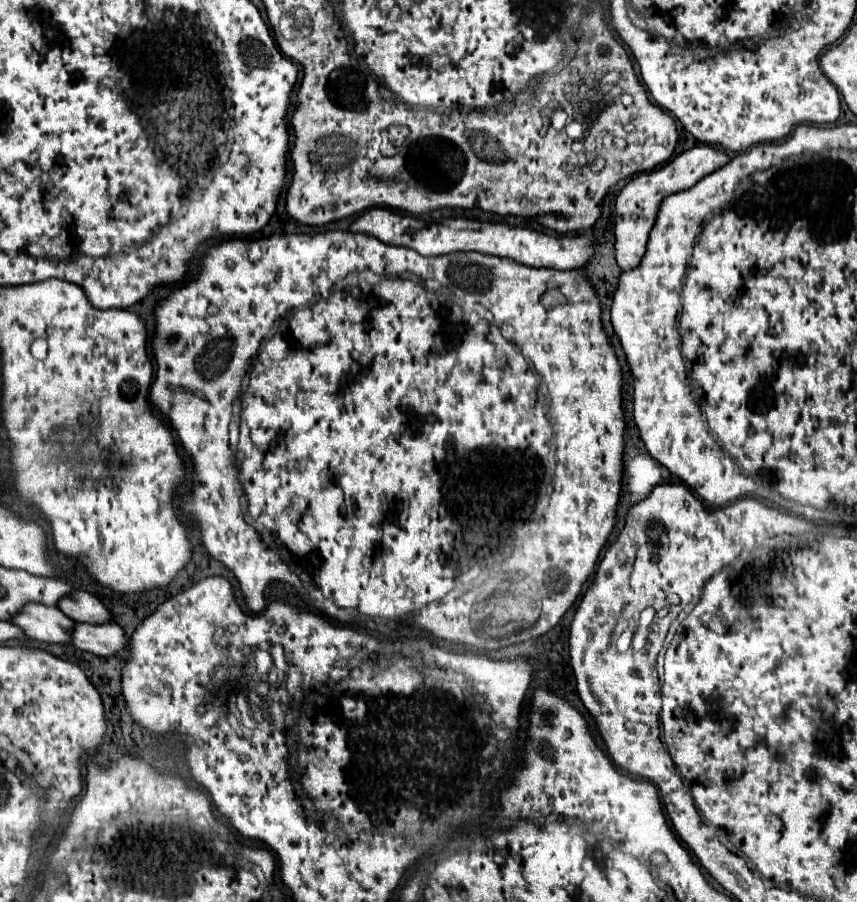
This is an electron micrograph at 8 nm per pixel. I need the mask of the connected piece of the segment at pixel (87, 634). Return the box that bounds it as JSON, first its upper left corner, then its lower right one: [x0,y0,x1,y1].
[71,622,127,656]

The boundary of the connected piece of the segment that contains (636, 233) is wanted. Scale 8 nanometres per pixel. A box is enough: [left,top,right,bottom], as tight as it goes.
[615,146,729,270]

